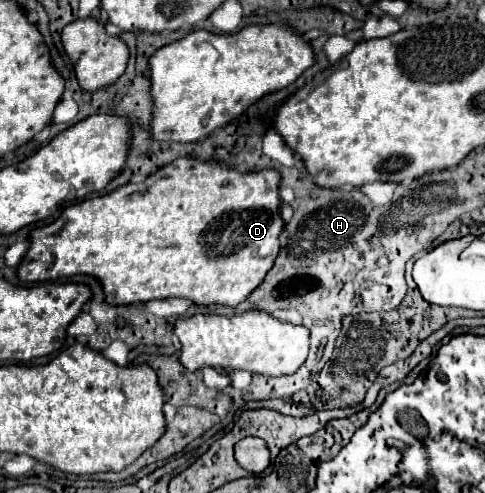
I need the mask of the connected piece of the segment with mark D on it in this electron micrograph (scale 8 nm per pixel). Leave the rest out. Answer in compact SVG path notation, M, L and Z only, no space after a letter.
M178 158L158 172L150 174L144 182L138 184L126 184L114 192L108 192L104 196L86 198L78 204L68 206L60 218L48 226L36 228L30 234L30 250L22 258L18 266L18 276L28 282L42 282L42 280L54 280L60 276L72 276L72 274L96 274L96 278L102 282L106 300L114 306L120 304L136 304L136 302L148 302L154 298L186 298L194 304L220 304L220 306L238 306L244 302L254 288L266 278L268 270L274 266L278 254L280 254L280 232L284 230L284 220L280 216L280 172L276 170L258 170L258 172L238 172L234 168L222 166L218 160L194 160L194 158Z

